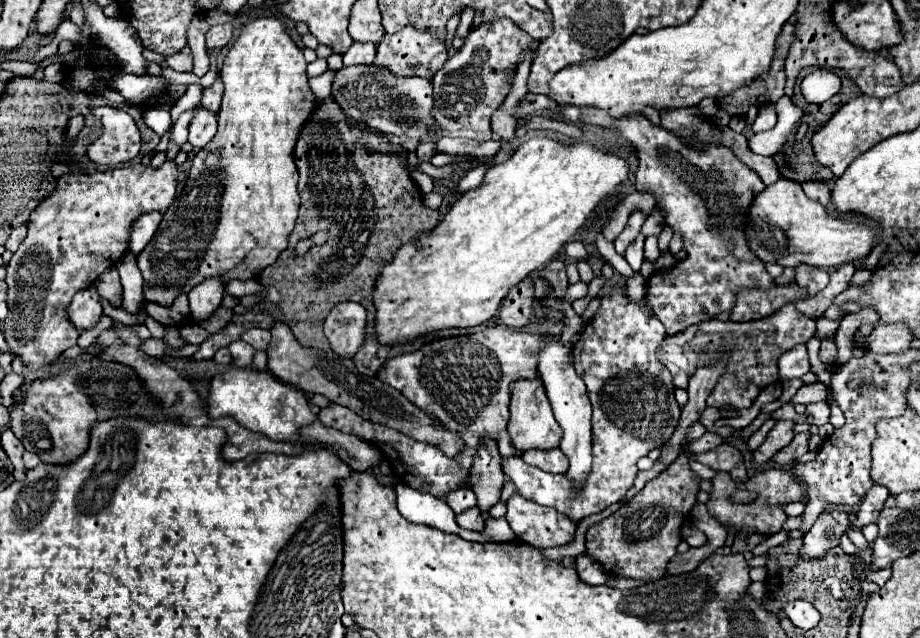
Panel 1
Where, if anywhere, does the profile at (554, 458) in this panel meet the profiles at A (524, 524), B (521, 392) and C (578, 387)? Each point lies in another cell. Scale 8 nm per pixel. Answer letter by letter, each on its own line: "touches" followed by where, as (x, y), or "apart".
A: apart
B: touches (539, 449)
C: touches (566, 457)

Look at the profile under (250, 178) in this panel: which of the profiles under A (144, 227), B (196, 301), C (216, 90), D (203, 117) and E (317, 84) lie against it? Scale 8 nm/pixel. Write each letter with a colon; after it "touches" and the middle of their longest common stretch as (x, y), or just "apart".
A: touches (152, 236)
B: touches (207, 279)
C: touches (222, 94)
D: touches (214, 134)
E: touches (311, 89)

